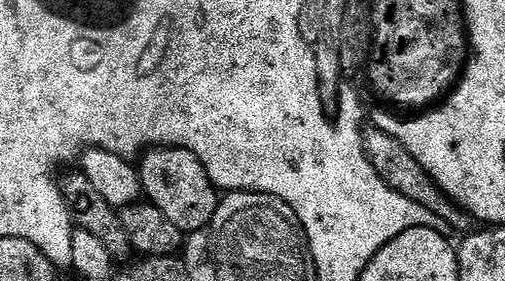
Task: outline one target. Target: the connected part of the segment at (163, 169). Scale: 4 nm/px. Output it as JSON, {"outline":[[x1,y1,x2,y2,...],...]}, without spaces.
{"outline":[[155,147,142,154,137,168,150,204,156,205,165,219,169,219,169,223,177,223,184,234,196,233,211,222,219,206,221,193,211,182,201,159,197,159,193,151]]}

